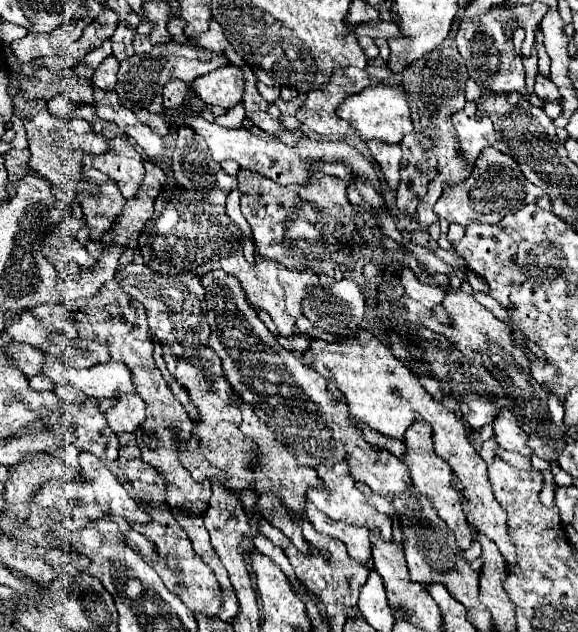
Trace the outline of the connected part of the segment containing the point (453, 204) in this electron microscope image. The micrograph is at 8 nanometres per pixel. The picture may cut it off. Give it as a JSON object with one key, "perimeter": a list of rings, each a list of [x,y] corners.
{"perimeter":[[[486,148],[480,154],[480,164],[476,162],[472,174],[458,186],[448,188],[448,192],[444,192],[440,196],[440,200],[434,206],[434,212],[448,220],[450,224],[460,224],[460,226],[468,226],[468,222],[484,222],[484,224],[498,224],[508,212],[520,210],[526,204],[536,204],[542,208],[548,208],[548,196],[534,186],[530,180],[526,180],[526,176],[522,174],[518,162],[508,156],[502,154],[496,148]]]}

